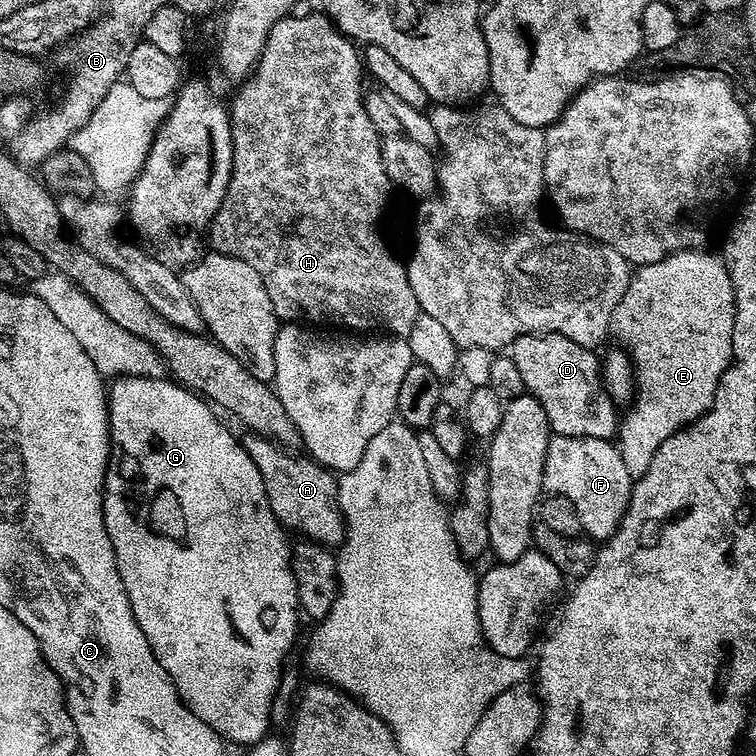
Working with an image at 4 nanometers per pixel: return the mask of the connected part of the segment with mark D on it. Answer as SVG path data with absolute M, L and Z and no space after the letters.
M531 332L510 346L510 357L517 367L527 395L542 402L548 425L557 436L612 440L618 432L617 405L604 389L601 357L591 348L578 346L562 334Z

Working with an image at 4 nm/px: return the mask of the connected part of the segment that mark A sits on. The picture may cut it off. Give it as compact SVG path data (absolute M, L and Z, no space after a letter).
M248 434L247 437L243 437L242 443L244 449L250 454L250 458L254 458L254 466L258 466L258 470L262 474L262 486L266 486L266 498L270 502L270 510L274 510L274 518L278 518L280 523L284 525L285 529L289 533L300 532L299 534L303 539L313 540L316 544L322 544L325 546L339 546L344 543L344 516L340 512L340 506L336 503L336 486L338 483L337 477L333 473L329 472L328 469L323 468L321 464L317 464L315 460L309 458L307 455L296 456L300 454L293 454L289 449L280 447L275 440L268 440L265 436L257 434Z

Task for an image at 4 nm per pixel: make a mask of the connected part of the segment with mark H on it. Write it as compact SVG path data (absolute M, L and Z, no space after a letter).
M313 14L308 18L294 18L287 15L274 23L254 71L235 89L236 97L230 100L234 146L232 177L230 186L226 190L226 198L222 198L222 206L218 206L218 214L214 214L212 225L208 227L206 240L211 251L221 252L230 258L242 258L246 266L254 266L254 270L258 270L258 278L262 278L266 294L270 294L270 302L274 302L277 321L307 322L312 326L341 324L344 327L341 329L357 328L360 331L357 333L360 334L368 334L375 330L380 334L407 338L410 330L414 330L414 322L421 311L418 298L414 298L414 290L410 290L410 278L405 261L399 260L392 253L392 248L384 237L384 219L388 216L388 203L392 200L394 185L387 176L382 162L380 153L382 137L376 131L376 124L370 122L366 114L364 78L366 80L366 69L357 45L340 32L327 16Z

